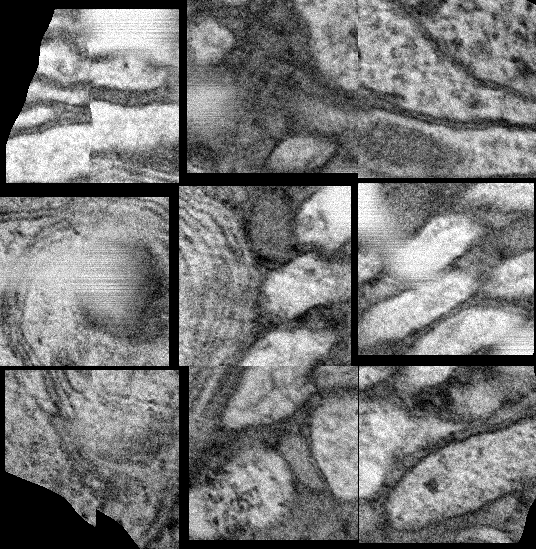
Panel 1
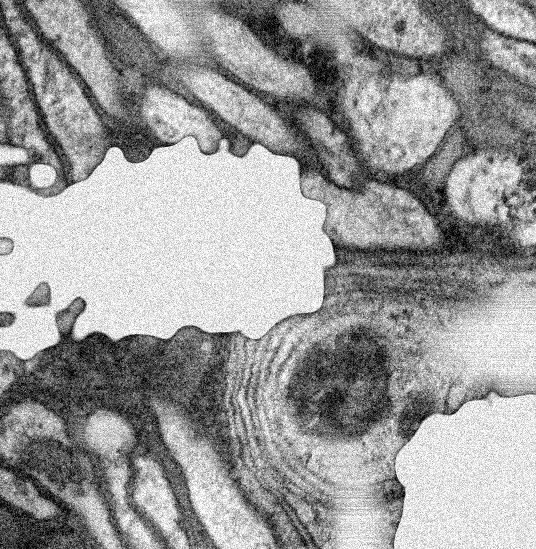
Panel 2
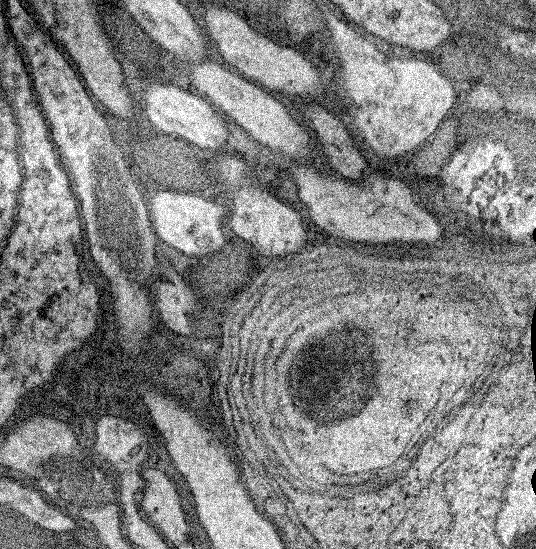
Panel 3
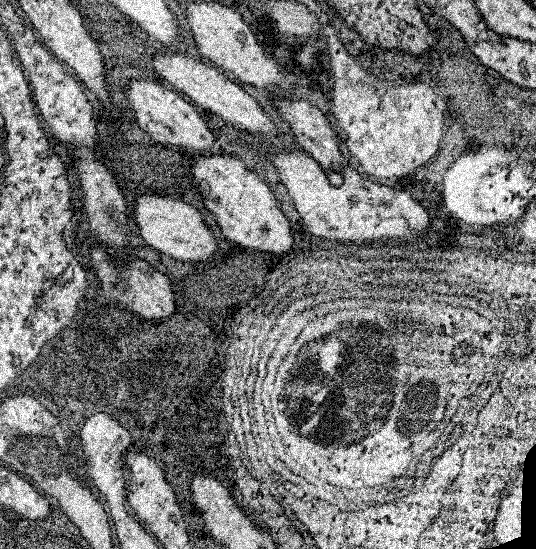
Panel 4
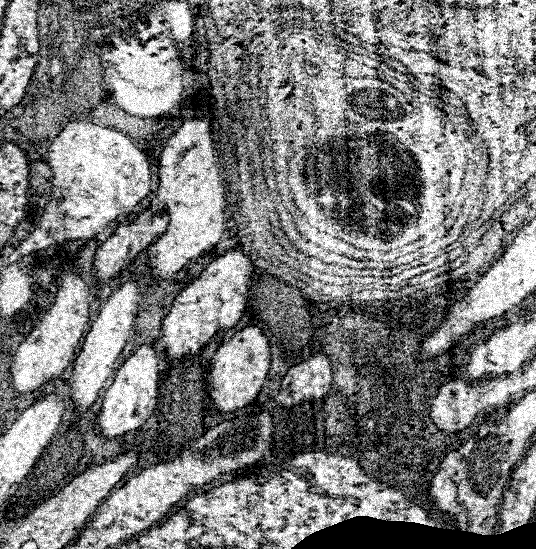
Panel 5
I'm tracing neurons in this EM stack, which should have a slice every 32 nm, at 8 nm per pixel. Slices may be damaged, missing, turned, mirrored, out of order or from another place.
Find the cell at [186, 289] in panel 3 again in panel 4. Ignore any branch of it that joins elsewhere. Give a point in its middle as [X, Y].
[144, 291]

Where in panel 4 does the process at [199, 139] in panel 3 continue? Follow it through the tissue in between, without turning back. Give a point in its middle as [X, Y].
[165, 115]

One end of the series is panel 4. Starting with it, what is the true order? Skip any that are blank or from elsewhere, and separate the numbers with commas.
4, 5, 2, 1, 3

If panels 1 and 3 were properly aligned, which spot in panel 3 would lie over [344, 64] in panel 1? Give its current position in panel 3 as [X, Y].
[76, 310]

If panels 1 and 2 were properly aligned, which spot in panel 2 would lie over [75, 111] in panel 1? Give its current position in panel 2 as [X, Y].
[192, 534]

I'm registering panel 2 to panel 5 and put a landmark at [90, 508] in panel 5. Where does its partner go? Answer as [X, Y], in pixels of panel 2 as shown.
[69, 59]

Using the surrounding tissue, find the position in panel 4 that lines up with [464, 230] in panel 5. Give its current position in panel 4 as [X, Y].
[278, 475]

